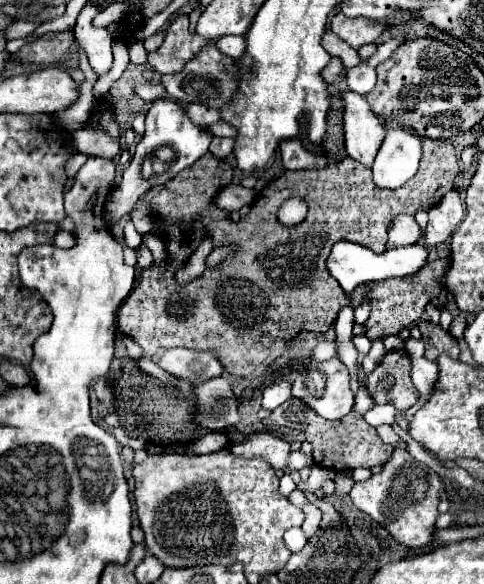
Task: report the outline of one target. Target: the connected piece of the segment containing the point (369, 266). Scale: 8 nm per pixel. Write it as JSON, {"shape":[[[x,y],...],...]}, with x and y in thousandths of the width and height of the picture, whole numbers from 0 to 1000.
{"shape":[[[698,411],[686,421],[682,438],[678,438],[678,466],[702,483],[702,490],[715,500],[715,507],[727,507],[731,497],[744,486],[860,469],[860,462],[868,462],[880,452],[880,442],[884,442],[884,425],[876,425],[872,418],[851,418],[851,421],[835,421],[835,425],[810,425],[810,428],[789,432],[789,435],[777,435],[764,425],[744,421],[736,414]]]}

